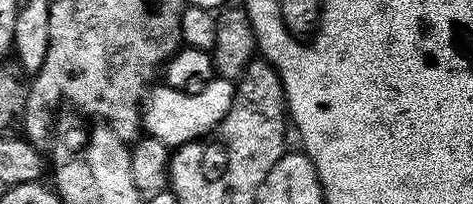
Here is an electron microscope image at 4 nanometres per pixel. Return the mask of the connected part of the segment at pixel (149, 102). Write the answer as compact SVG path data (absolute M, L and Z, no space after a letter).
M214 78L202 93L191 95L175 91L167 85L156 85L147 92L142 104L142 127L149 136L160 139L169 149L175 149L183 143L193 143L213 131L232 108L232 99L236 96L233 80Z

